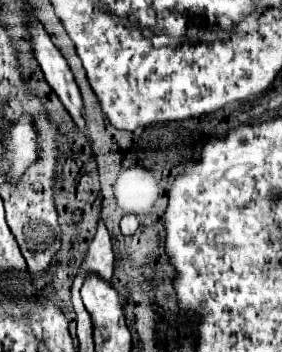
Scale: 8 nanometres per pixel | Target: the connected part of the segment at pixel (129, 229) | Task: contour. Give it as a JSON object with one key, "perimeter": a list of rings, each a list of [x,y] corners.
{"perimeter":[[[124,216],[120,222],[120,230],[124,236],[132,236],[138,230],[138,218],[136,216]]]}

